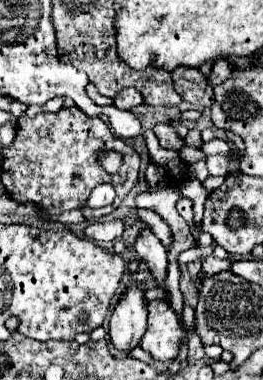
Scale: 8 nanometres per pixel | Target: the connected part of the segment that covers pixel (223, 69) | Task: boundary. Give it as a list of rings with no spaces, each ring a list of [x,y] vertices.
[[[216,60],[212,66],[212,74],[208,76],[210,86],[216,86],[216,84],[222,84],[224,80],[228,80],[232,76],[232,70],[234,70],[234,66],[228,64],[228,60]]]

